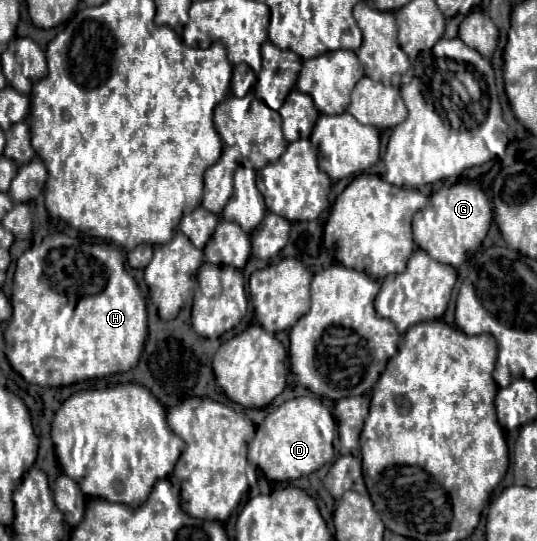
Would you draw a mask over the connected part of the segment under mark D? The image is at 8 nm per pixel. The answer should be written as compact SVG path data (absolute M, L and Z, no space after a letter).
M300 396L284 402L266 416L266 420L260 424L260 432L262 442L256 444L250 460L260 466L268 480L274 482L288 482L308 476L334 456L336 422L332 412L317 397Z

